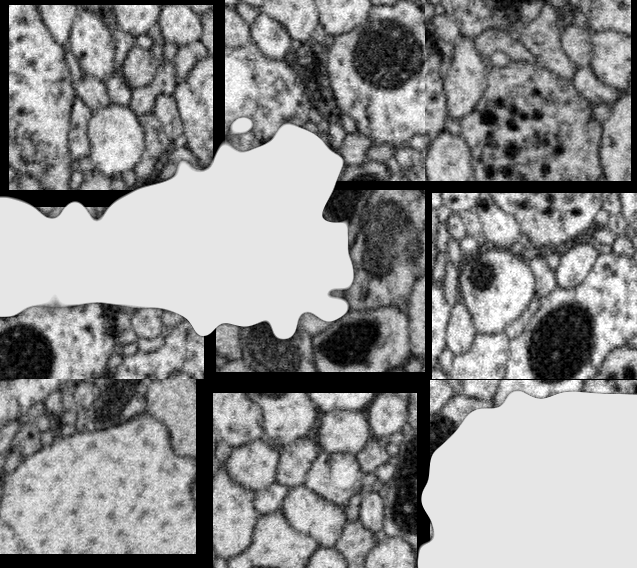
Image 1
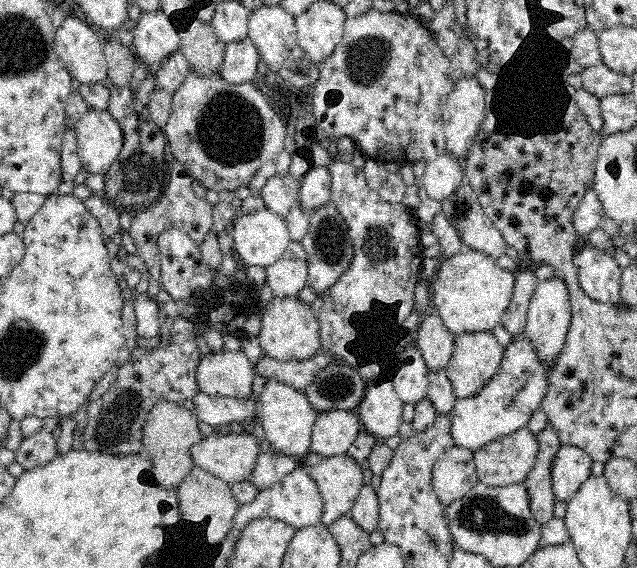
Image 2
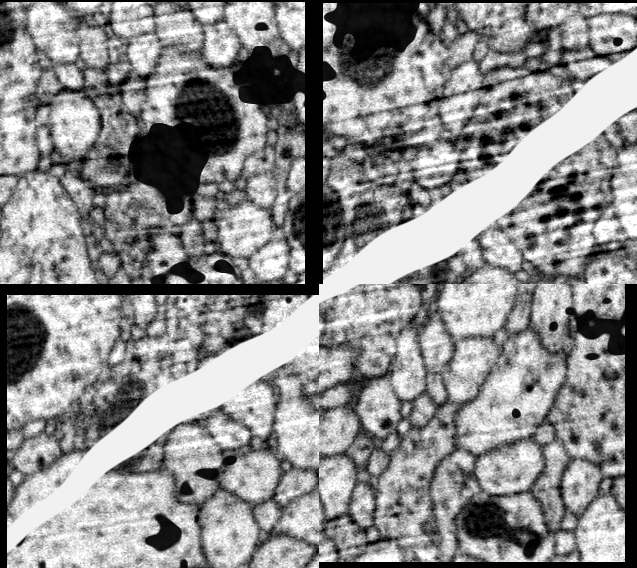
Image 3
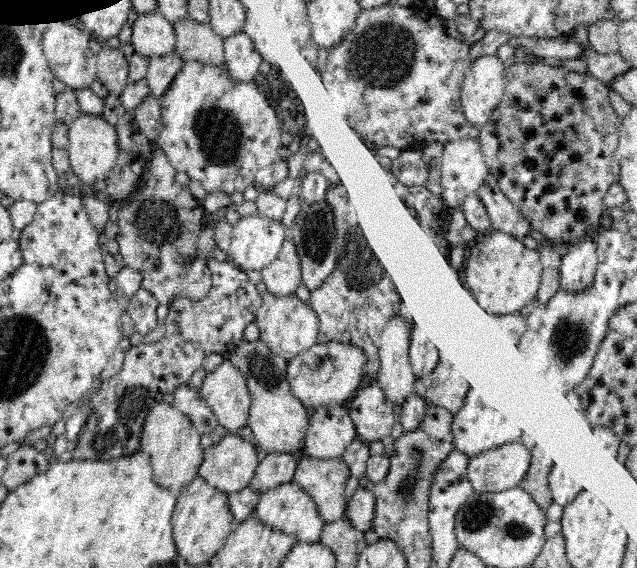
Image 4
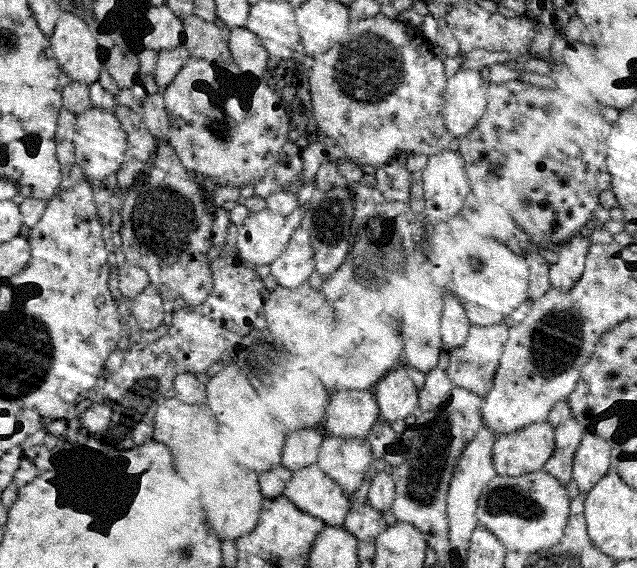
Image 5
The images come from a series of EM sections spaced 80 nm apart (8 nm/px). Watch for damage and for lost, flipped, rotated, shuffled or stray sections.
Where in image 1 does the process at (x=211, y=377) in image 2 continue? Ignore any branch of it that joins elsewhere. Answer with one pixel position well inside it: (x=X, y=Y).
(x=235, y=418)

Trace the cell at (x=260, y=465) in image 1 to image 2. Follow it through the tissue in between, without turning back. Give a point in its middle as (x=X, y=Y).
(x=232, y=457)

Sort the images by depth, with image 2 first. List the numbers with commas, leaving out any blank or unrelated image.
2, 3, 4, 5, 1

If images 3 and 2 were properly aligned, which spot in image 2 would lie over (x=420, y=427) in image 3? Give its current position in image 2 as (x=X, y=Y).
(x=425, y=424)

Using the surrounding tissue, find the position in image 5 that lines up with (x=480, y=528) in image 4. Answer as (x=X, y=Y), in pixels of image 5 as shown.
(x=496, y=514)

